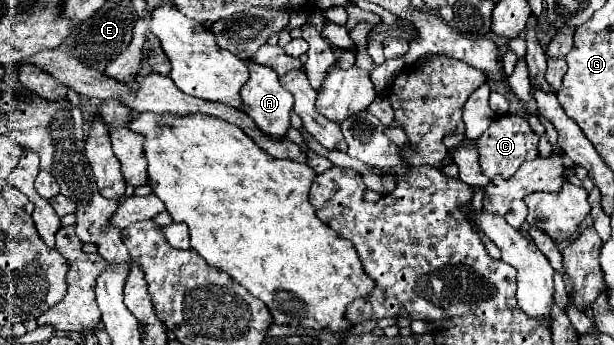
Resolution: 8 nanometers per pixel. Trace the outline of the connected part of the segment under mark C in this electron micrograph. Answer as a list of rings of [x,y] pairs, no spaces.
[[[503,115],[503,117],[497,117],[495,121],[491,121],[489,129],[475,141],[477,143],[477,151],[479,151],[479,165],[481,165],[481,171],[483,175],[487,177],[495,177],[495,175],[501,175],[505,179],[513,177],[513,173],[529,159],[537,157],[537,143],[539,143],[539,137],[531,131],[529,123],[519,117],[519,115]]]

